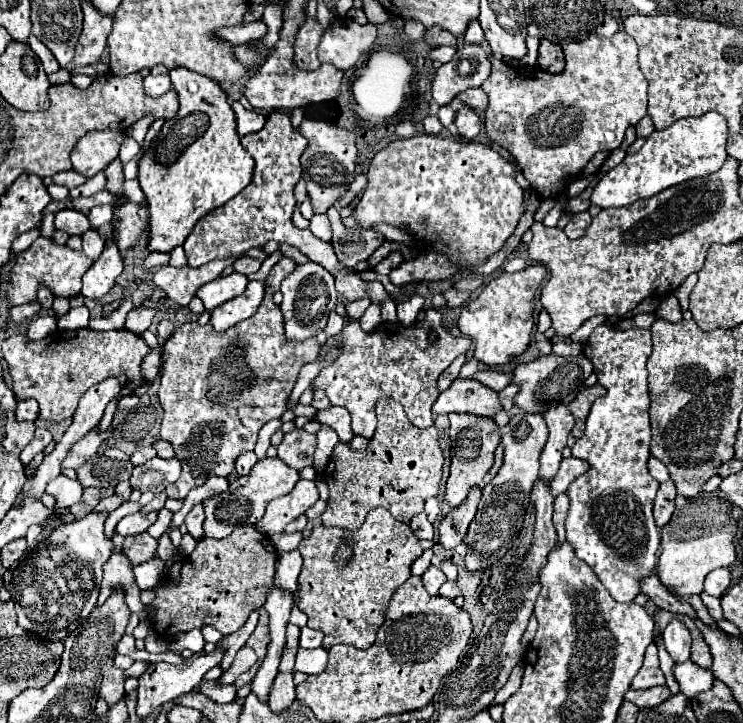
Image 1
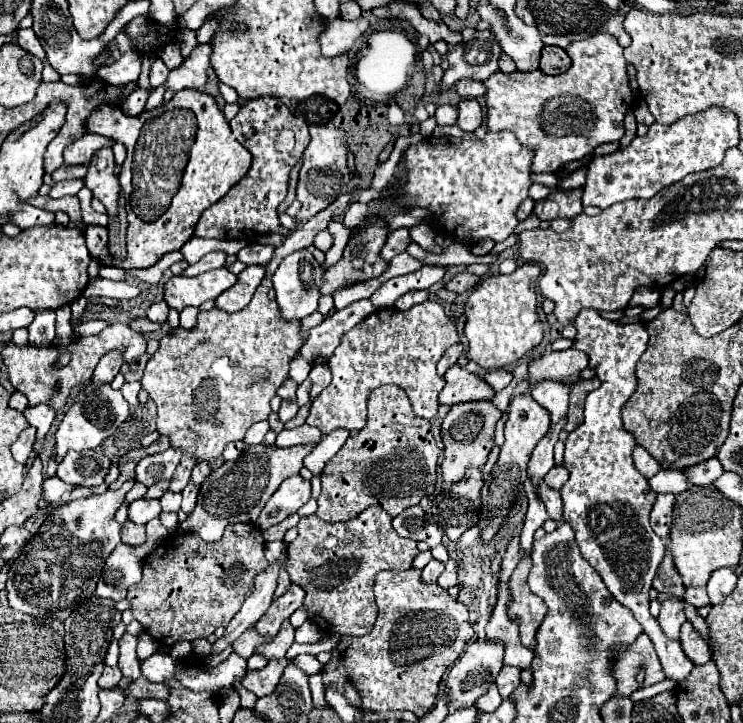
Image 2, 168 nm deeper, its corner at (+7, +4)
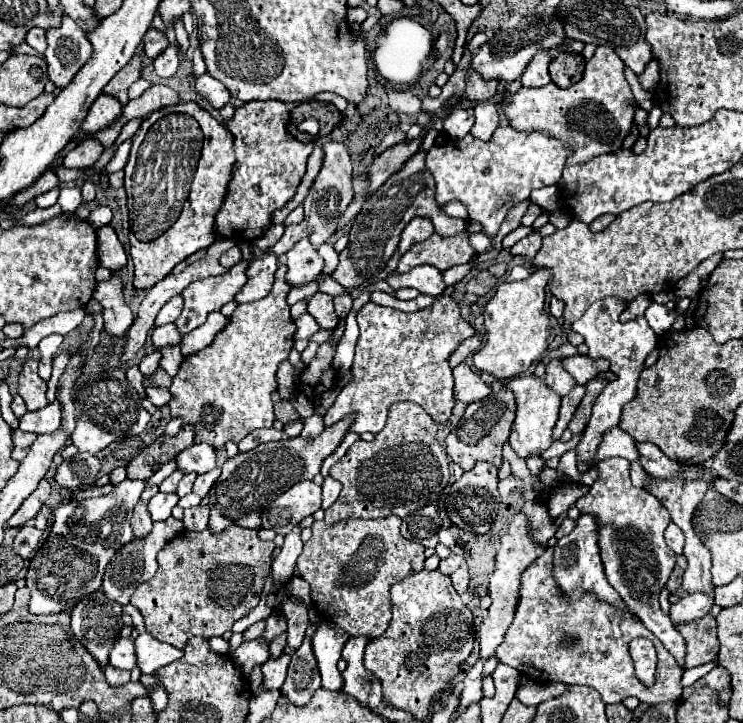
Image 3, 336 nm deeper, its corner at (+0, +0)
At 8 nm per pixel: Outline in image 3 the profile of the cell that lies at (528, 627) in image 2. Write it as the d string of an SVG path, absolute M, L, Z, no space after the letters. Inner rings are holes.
M547 547L545 553L523 571L513 623L509 625L503 643L495 651L499 661L515 667L519 673L537 683L561 681L571 685L589 685L601 693L601 699L605 703L621 703L627 697L639 697L639 701L643 703L679 701L683 693L683 687L679 685L683 671L677 667L669 651L665 651L661 641L653 639L653 635L649 635L649 629L641 621L637 621L631 611L617 613L613 607L593 597L583 597L577 601L563 599L551 575L551 563L553 547ZM565 635L573 637L577 645L561 645L561 639ZM637 637L651 639L657 649L659 663L655 685L651 689L643 687L643 683L633 673L629 643Z

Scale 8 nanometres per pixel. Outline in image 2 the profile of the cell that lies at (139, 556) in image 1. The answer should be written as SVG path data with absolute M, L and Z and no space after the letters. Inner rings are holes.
M124 521L124 527L122 527L122 543L128 543L128 545L142 545L144 543L144 525L136 525L134 521Z

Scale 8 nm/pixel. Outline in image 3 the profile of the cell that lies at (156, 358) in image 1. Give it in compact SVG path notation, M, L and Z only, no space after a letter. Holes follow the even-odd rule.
M157 367L157 371L153 375L143 375L143 385L149 387L149 385L157 385L157 387L169 387L171 383L171 377L161 369Z

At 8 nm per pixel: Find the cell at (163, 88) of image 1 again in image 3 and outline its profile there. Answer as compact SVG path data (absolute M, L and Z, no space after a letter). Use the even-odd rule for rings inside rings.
M169 45L155 61L153 61L153 67L155 67L155 73L161 77L161 79L169 79L177 73L177 67L179 67L179 57L177 57L177 51L173 45Z

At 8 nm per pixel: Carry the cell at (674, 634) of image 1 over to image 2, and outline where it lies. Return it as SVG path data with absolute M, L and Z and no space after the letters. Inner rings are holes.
M668 597L662 601L662 609L658 615L658 623L662 627L662 631L666 633L666 637L670 639L678 639L680 637L680 627L686 621L684 615L684 603L678 597Z

